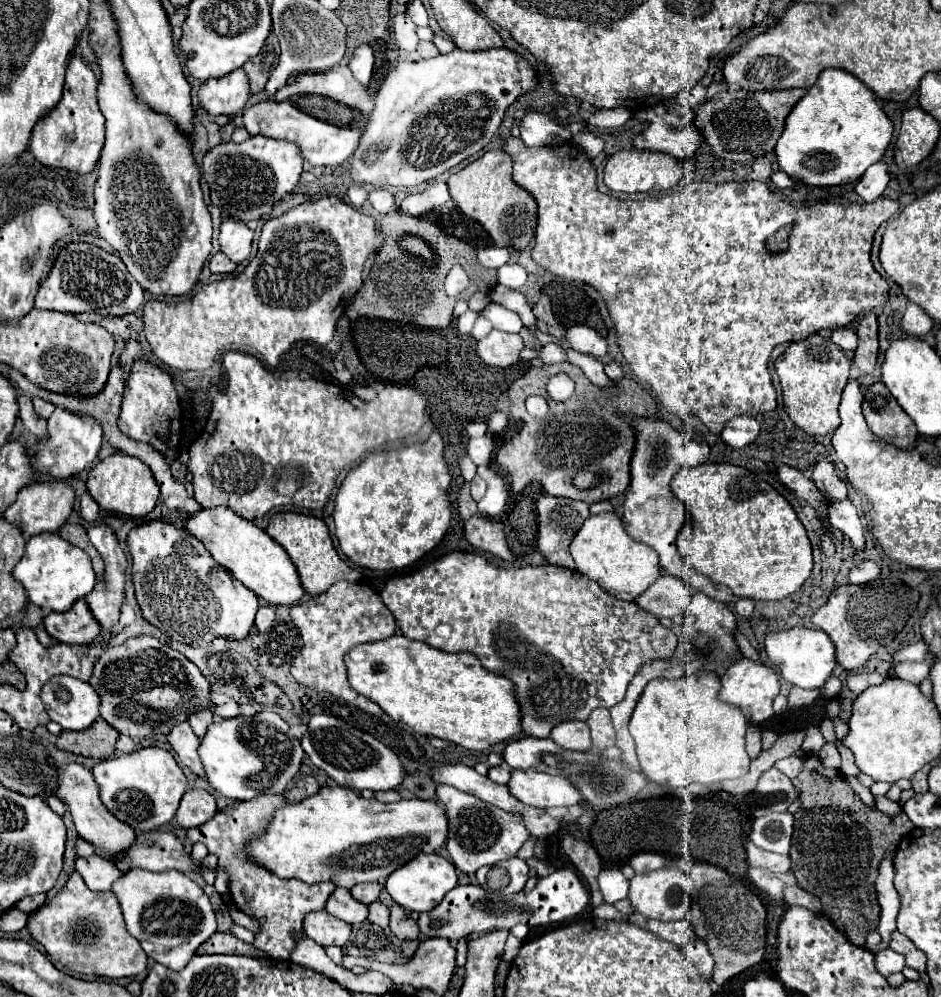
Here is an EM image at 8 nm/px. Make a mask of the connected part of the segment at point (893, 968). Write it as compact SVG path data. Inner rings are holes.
M890 948L876 954L876 968L884 976L894 974L894 972L902 972L904 966L906 966L906 960L902 958L902 954L898 954L898 952L890 950Z

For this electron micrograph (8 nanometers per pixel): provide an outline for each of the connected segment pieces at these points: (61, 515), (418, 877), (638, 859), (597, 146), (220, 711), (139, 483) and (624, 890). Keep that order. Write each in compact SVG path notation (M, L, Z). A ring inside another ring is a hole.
M62 480L34 482L34 484L30 484L30 486L26 486L26 488L22 488L22 490L18 492L16 502L4 512L4 518L6 518L8 522L16 524L16 526L24 532L24 538L30 538L30 536L36 536L36 534L42 534L42 532L58 532L58 528L66 522L66 518L68 518L70 512L72 512L74 498L76 498L76 496L74 496L74 490L72 490L66 482L62 482Z
M418 854L414 860L394 870L386 880L386 892L396 904L402 904L410 912L430 912L458 882L456 868L440 854Z
M640 852L630 860L630 866L634 868L634 872L650 872L650 870L658 870L666 864L664 856L660 854L652 854L652 852Z
M588 132L574 134L574 136L572 136L572 142L578 144L578 146L586 152L586 156L588 156L590 160L594 160L594 158L604 150L604 140L598 138L598 136L594 136L594 134L588 134Z
M230 700L230 702L222 704L222 706L216 706L212 712L214 712L218 718L232 718L232 716L238 716L238 714L240 714L238 704L236 704L234 700Z
M114 454L100 460L88 474L88 492L102 510L118 512L132 518L148 516L160 498L160 488L150 468L138 458L126 456L126 454Z
M618 868L602 870L598 876L598 884L600 884L604 900L608 904L614 904L614 902L626 898L626 894L628 894L628 880L624 878L624 874Z

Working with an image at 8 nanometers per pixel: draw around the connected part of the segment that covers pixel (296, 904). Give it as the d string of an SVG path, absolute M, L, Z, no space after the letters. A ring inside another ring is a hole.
M302 776L300 780L292 782L282 794L272 794L272 796L262 796L262 798L254 798L250 802L236 802L236 804L230 804L226 806L224 810L218 810L216 816L206 822L204 826L198 826L198 828L190 828L188 830L188 840L194 844L194 842L204 842L206 848L218 856L218 866L222 866L226 872L228 872L228 878L230 878L230 896L232 896L232 902L234 906L244 912L246 916L252 916L258 924L260 924L260 930L254 934L254 942L252 946L256 946L258 950L266 952L270 958L276 958L276 960L288 960L290 958L290 952L296 948L298 944L298 938L294 936L296 932L302 932L302 918L310 912L318 912L318 910L324 910L326 906L326 900L328 896L336 890L334 882L318 882L318 884L304 884L304 882L298 882L298 880L282 880L274 874L270 874L264 866L260 866L258 862L254 862L250 856L248 856L248 844L250 840L254 838L262 838L262 834L266 834L266 826L270 824L270 818L274 816L274 810L280 808L280 806L288 806L290 802L302 802L302 798L310 798L314 794L318 794L320 790L320 784L314 776Z

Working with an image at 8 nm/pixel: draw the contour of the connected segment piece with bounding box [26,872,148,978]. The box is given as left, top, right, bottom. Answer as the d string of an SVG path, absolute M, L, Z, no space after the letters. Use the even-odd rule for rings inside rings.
M78 872L70 874L66 886L48 904L28 916L26 928L56 962L74 972L126 978L146 970L148 958L138 940L126 930L116 896L112 892L90 892ZM138 956L144 960L142 964L138 964Z

